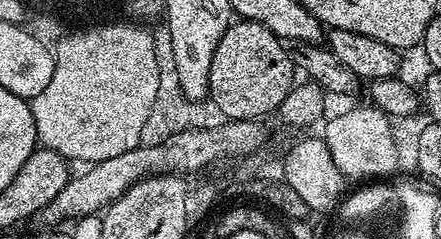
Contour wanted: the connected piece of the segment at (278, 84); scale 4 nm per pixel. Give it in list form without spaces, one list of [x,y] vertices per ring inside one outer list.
[[[237,19],[225,30],[215,47],[215,55],[211,59],[211,71],[209,72],[208,100],[213,100],[213,105],[222,114],[222,118],[230,121],[257,121],[268,113],[276,114],[281,108],[283,99],[292,91],[295,78],[293,78],[293,61],[285,49],[281,38],[276,37],[267,27],[263,27],[254,21]]]

